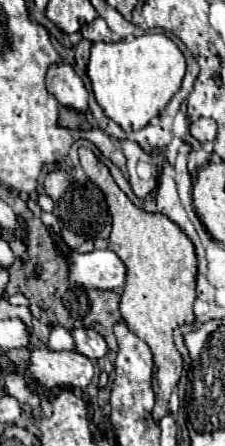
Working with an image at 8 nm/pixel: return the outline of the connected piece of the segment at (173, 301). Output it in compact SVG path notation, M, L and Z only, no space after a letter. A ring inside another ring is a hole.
M80 148L80 164L86 176L110 198L110 212L112 212L112 234L110 234L110 248L122 258L126 266L126 286L120 300L120 314L130 330L142 338L152 354L154 354L154 368L156 368L156 406L154 406L154 420L160 420L164 414L170 412L168 400L174 392L180 374L182 374L182 354L176 350L174 344L174 330L184 324L194 322L192 304L196 298L196 276L198 276L198 260L194 252L192 240L184 234L184 230L170 222L164 214L152 214L138 208L114 182L110 170L96 158L90 148Z

